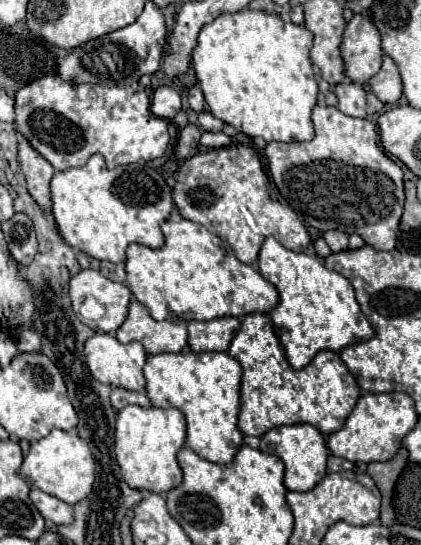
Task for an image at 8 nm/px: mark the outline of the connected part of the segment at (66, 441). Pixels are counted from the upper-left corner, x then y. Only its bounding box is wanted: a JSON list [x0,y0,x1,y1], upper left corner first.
[21,429,95,505]

